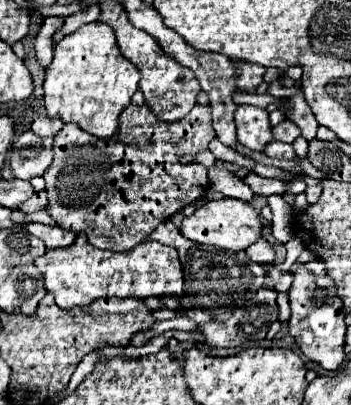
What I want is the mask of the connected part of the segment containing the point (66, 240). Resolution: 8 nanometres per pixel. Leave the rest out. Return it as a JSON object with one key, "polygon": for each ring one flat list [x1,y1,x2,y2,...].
{"polygon":[[29,223,29,225,25,225,25,229,31,235,39,237,47,245,47,249,69,247,75,241,75,233,69,233,67,229,61,229,61,227,49,227,43,223]]}

